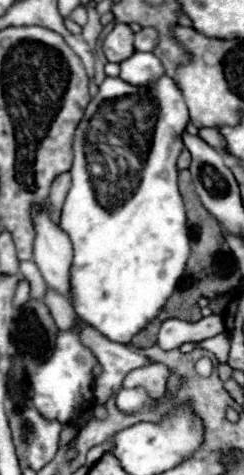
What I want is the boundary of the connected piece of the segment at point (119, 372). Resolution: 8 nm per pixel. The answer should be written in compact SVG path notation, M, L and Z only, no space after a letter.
M85 326L81 330L81 342L87 348L91 348L91 352L95 352L101 364L101 376L95 380L97 404L105 404L111 398L111 394L121 388L127 372L153 364L151 358L135 352L129 346L107 340L99 332L95 332L91 326Z

